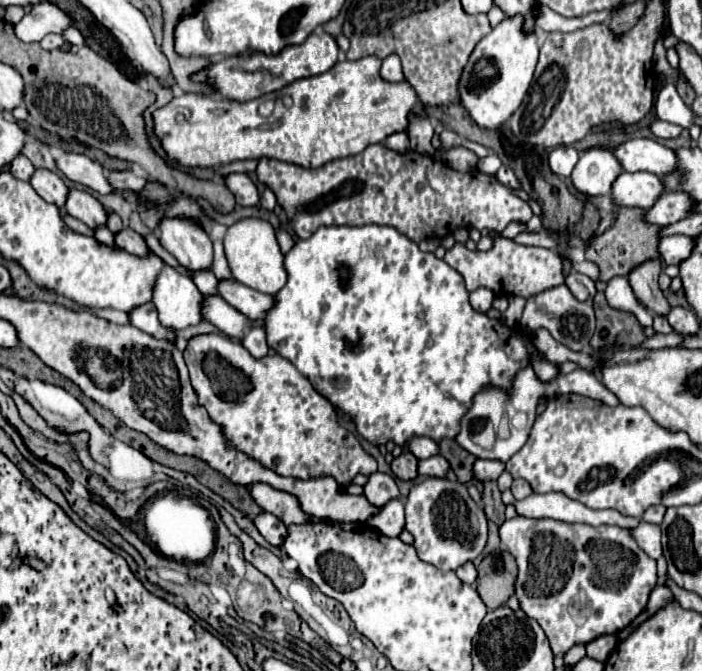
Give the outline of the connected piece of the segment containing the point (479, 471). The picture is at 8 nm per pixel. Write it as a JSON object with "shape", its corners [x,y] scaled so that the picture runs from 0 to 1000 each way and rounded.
{"shape":[[[679,684],[674,690],[674,711],[685,720],[691,717],[705,717],[719,699],[717,687],[702,687],[702,684]]]}

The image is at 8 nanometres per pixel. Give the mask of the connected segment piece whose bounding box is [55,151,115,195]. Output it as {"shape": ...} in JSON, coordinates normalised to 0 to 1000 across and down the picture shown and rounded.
{"shape":[[[81,225],[78,228],[78,246],[81,252],[98,264],[107,273],[115,273],[138,288],[158,288],[164,285],[155,273],[152,273],[152,255],[132,237],[127,237],[124,231],[113,231],[113,228],[90,228]]]}

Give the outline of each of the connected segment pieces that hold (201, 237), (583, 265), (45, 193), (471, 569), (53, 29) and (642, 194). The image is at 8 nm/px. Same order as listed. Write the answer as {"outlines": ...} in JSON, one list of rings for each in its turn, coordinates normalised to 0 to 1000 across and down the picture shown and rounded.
{"outlines":[[[[232,323],[226,329],[226,362],[261,398],[289,404],[303,395],[303,365],[289,335],[264,323]]],[[[815,386],[812,389],[816,402],[828,408],[836,410],[848,420],[852,417],[850,413],[853,411],[853,399],[850,398],[850,395],[842,392],[840,389],[830,389],[828,392],[822,392]]],[[[53,252],[41,273],[47,276],[47,282],[50,282],[67,303],[78,303],[78,306],[90,314],[93,300],[95,300],[95,291],[98,291],[98,282],[95,282],[95,276],[87,270],[84,261],[78,261],[75,255],[67,255],[67,252]]],[[[665,836],[665,839],[657,842],[657,845],[651,845],[648,854],[651,854],[651,860],[654,860],[660,869],[665,869],[665,872],[677,872],[677,866],[679,866],[679,851],[677,851],[677,842],[674,842],[671,836]]],[[[61,1],[53,4],[44,19],[36,19],[27,34],[19,37],[21,52],[30,61],[58,61],[67,49],[90,49],[93,40],[101,37],[101,28],[95,19],[90,19],[81,7]]],[[[887,255],[870,279],[870,297],[885,308],[913,308],[925,311],[933,303],[933,294],[944,291],[942,267],[922,255]]]]}

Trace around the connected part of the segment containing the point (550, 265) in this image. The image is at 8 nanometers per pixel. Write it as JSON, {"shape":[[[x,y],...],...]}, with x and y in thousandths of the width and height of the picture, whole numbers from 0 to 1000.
{"shape":[[[708,350],[702,356],[702,368],[697,374],[668,374],[662,365],[648,362],[648,368],[642,368],[634,377],[634,389],[660,410],[668,434],[677,434],[679,428],[694,428],[708,443],[739,440],[745,446],[754,446],[759,440],[768,440],[776,431],[802,425],[805,419],[802,389],[788,371],[739,365],[731,356],[722,356],[717,350]]]}

